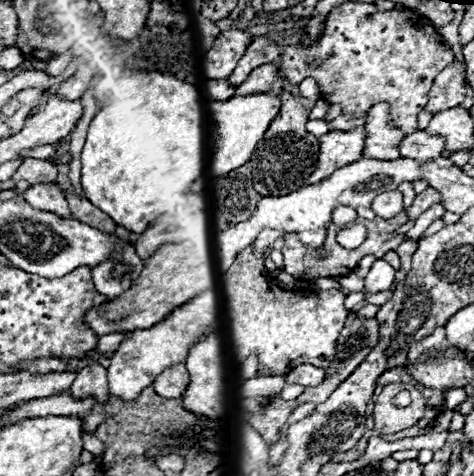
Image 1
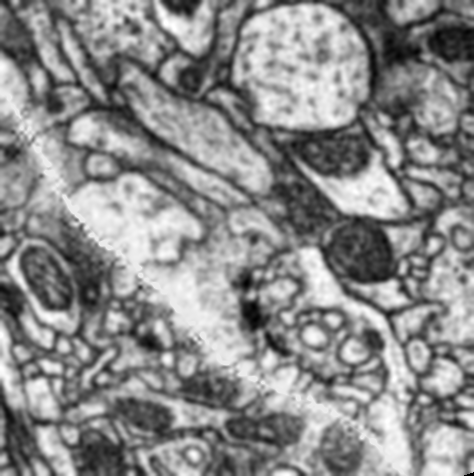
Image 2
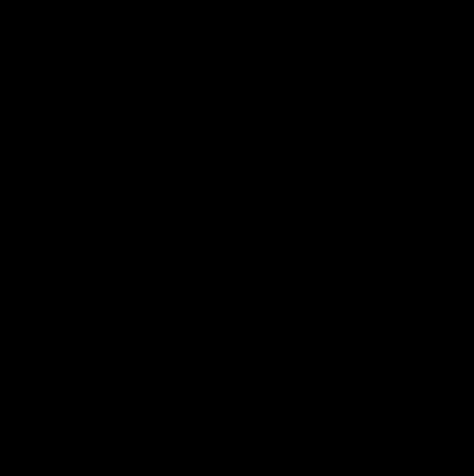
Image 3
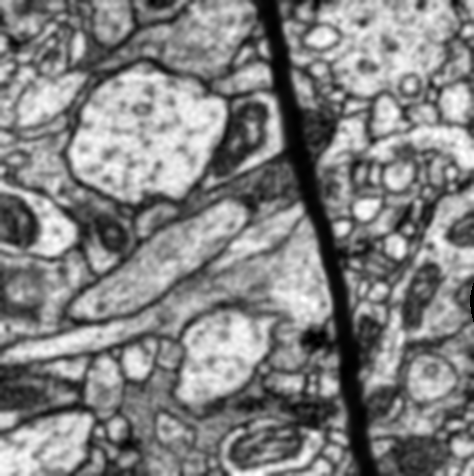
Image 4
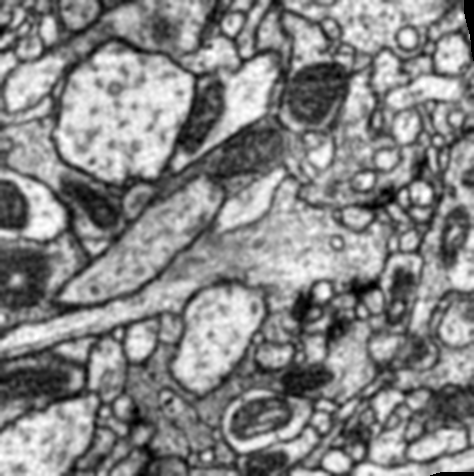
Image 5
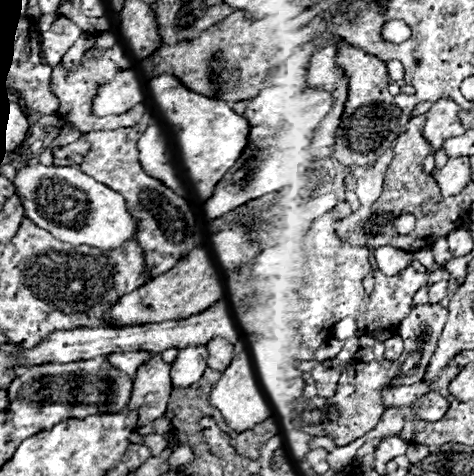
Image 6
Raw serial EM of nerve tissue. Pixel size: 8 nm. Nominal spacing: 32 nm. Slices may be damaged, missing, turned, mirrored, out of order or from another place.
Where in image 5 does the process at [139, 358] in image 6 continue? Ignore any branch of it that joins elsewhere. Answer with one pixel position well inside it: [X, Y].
[77, 351]

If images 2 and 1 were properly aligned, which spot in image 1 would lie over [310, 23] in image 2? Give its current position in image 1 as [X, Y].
[111, 134]

